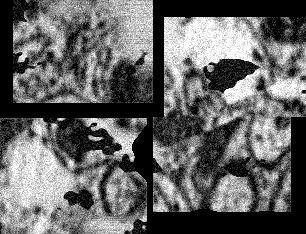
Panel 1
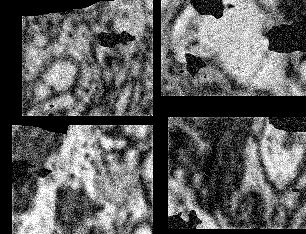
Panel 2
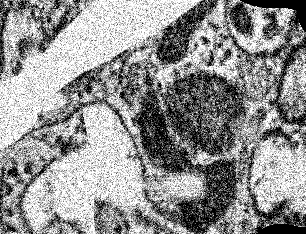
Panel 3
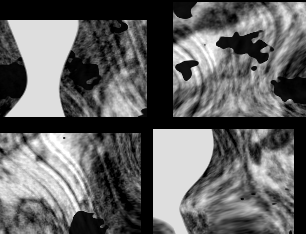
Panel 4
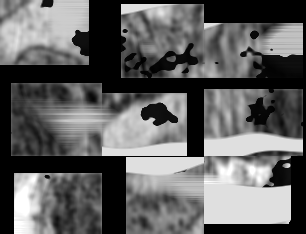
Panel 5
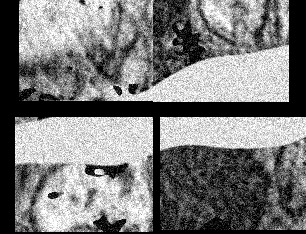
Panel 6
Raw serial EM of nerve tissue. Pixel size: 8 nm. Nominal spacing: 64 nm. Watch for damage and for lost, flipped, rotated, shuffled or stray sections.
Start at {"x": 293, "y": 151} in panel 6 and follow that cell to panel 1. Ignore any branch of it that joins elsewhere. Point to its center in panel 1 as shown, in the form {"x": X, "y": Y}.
{"x": 128, "y": 184}

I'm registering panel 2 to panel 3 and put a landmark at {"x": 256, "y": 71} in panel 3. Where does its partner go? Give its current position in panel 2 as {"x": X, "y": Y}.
{"x": 113, "y": 174}

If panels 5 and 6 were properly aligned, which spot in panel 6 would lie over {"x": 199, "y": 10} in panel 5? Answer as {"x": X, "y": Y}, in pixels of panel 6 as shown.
{"x": 262, "y": 27}

